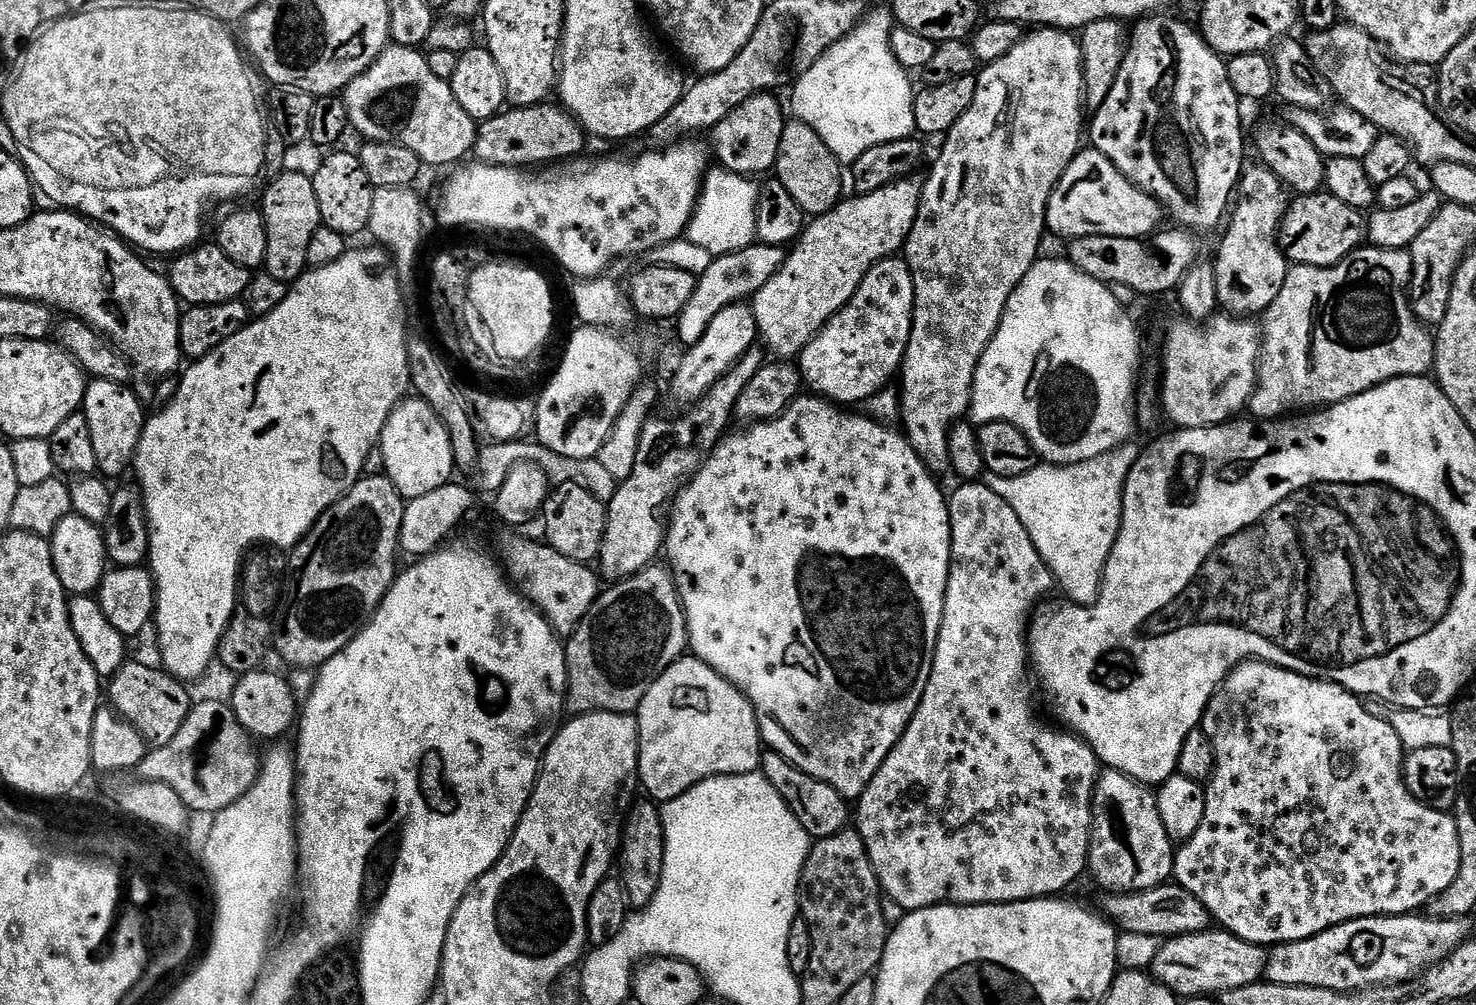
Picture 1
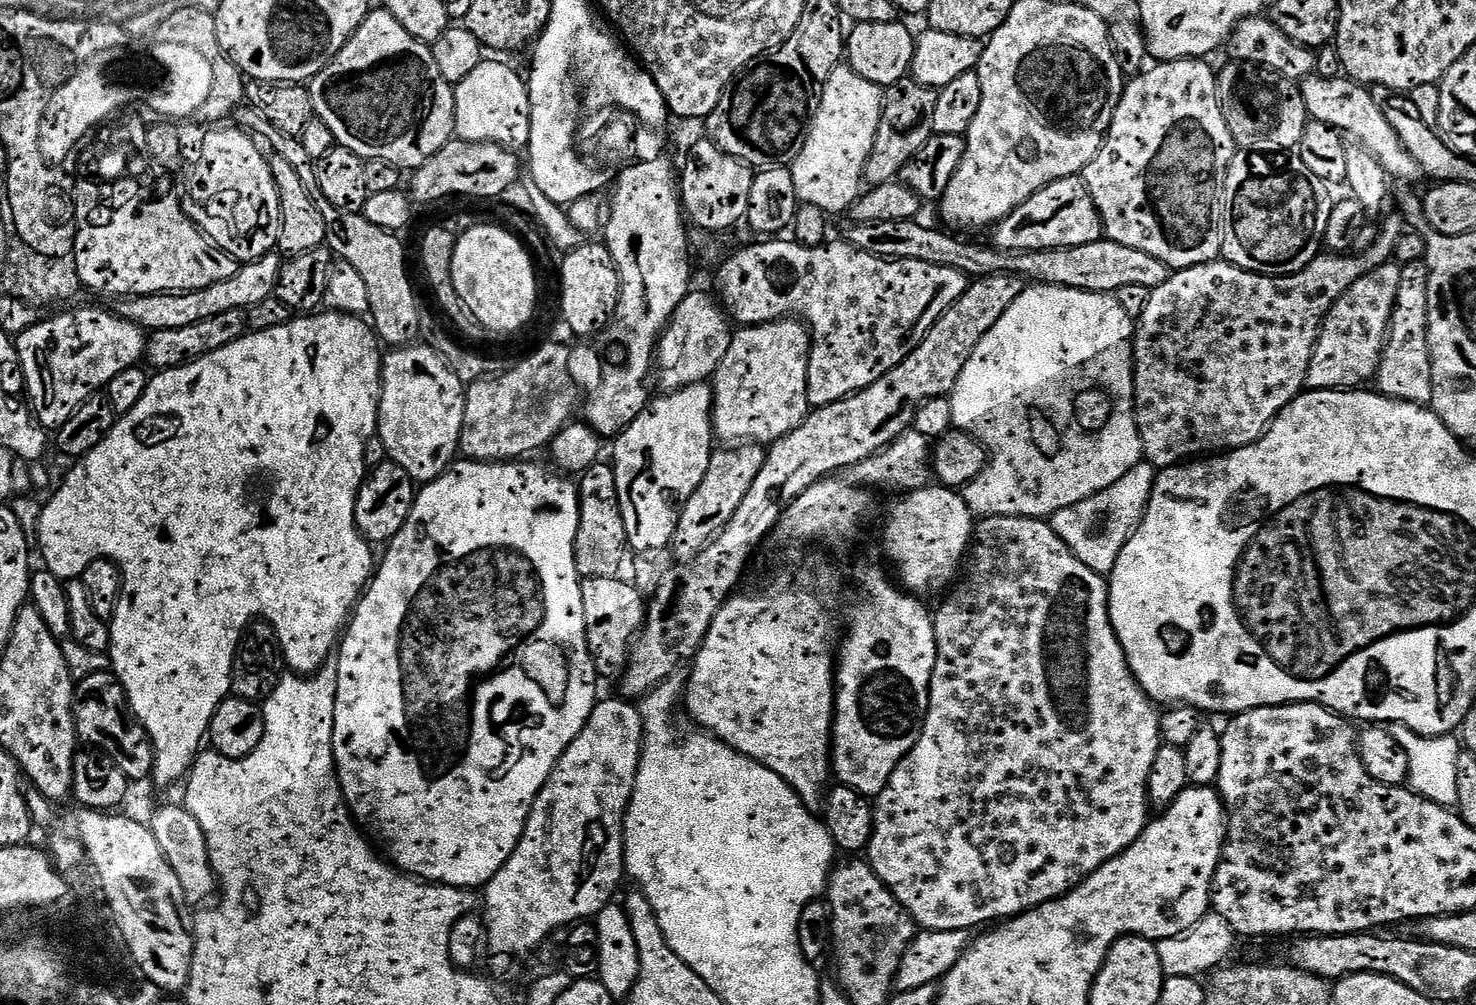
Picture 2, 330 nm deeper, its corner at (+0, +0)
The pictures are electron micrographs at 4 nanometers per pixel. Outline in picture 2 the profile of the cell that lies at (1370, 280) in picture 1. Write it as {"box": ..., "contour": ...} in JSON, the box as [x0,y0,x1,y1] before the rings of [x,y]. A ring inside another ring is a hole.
{"box":[1307,262,1401,390],"contour":[[[1389,262],[1360,276],[1338,298],[1320,325],[1320,336],[1308,367],[1307,387],[1312,390],[1356,390],[1375,377],[1388,338],[1388,325],[1398,298],[1401,265]]]}

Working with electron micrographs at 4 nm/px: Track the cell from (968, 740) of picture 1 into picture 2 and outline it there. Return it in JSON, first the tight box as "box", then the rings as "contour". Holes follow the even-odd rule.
{"box":[866,516,1162,932],"contour":[[[985,516],[975,525],[972,542],[966,553],[966,563],[962,568],[962,575],[955,581],[952,593],[944,600],[940,609],[935,609],[934,623],[936,626],[936,665],[930,678],[928,689],[928,711],[924,713],[924,726],[920,729],[920,737],[916,739],[916,745],[900,759],[898,766],[890,774],[886,786],[879,796],[875,797],[872,810],[872,837],[866,849],[866,859],[872,865],[878,878],[898,898],[900,905],[912,915],[913,920],[921,929],[933,932],[934,930],[969,930],[979,929],[981,926],[991,925],[993,922],[1003,921],[1036,908],[1047,900],[1057,900],[1059,896],[1081,884],[1094,870],[1098,870],[1107,860],[1114,858],[1119,852],[1125,852],[1133,842],[1144,833],[1144,828],[1150,823],[1150,801],[1148,799],[1148,779],[1150,770],[1154,766],[1154,758],[1162,746],[1160,738],[1160,712],[1136,677],[1132,675],[1132,668],[1128,665],[1126,654],[1118,642],[1118,638],[1112,629],[1112,623],[1108,617],[1108,585],[1101,573],[1090,570],[1079,560],[1075,554],[1058,538],[1058,534],[1052,529],[1051,523],[1040,518],[1030,516]]]}

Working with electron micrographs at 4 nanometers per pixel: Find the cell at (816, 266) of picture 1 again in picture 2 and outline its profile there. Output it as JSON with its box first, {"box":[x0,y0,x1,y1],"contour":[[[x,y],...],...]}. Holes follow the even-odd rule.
{"box":[712,318,812,446],"contour":[[[772,318],[768,324],[756,324],[744,326],[733,335],[730,342],[730,350],[726,350],[726,358],[722,358],[722,362],[718,366],[714,383],[712,384],[712,426],[717,437],[720,436],[724,442],[755,442],[765,446],[771,445],[772,441],[782,438],[786,434],[790,434],[790,430],[794,430],[804,421],[804,417],[810,411],[808,402],[808,356],[812,353],[812,337],[809,329],[805,327],[799,319],[796,318]]]}

